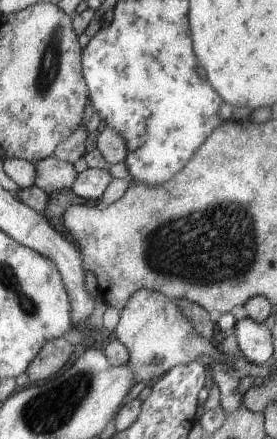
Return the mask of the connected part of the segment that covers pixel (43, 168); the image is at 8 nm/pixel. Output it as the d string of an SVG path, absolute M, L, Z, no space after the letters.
M53 156L41 159L35 165L35 184L49 195L59 189L71 188L79 174L73 163L57 160Z

